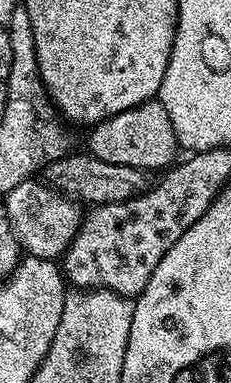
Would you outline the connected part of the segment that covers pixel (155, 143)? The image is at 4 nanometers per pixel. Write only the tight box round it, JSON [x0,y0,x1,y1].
[87,98,177,170]

